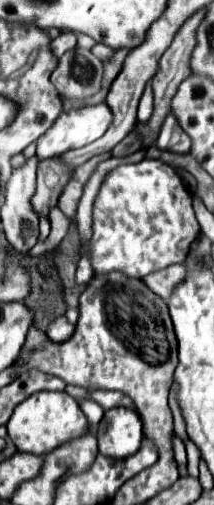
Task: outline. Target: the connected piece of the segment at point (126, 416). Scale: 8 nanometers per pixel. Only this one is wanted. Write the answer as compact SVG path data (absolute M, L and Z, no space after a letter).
M115 407L105 411L97 427L99 453L113 459L125 459L141 447L141 441L141 419L133 409Z

